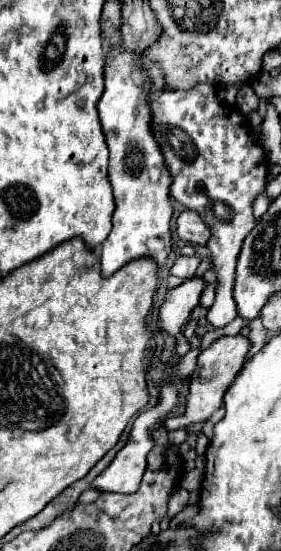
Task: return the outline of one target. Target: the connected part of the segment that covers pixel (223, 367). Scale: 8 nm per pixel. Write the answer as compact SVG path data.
M236 334L236 336L222 336L216 342L212 342L204 352L200 352L198 356L198 368L190 380L190 392L186 398L186 412L180 418L168 418L164 422L164 426L168 430L178 430L178 428L190 428L194 424L206 422L220 406L222 406L222 398L226 394L226 390L230 388L230 384L234 382L236 374L240 372L242 364L246 362L246 354L250 352L250 338Z

